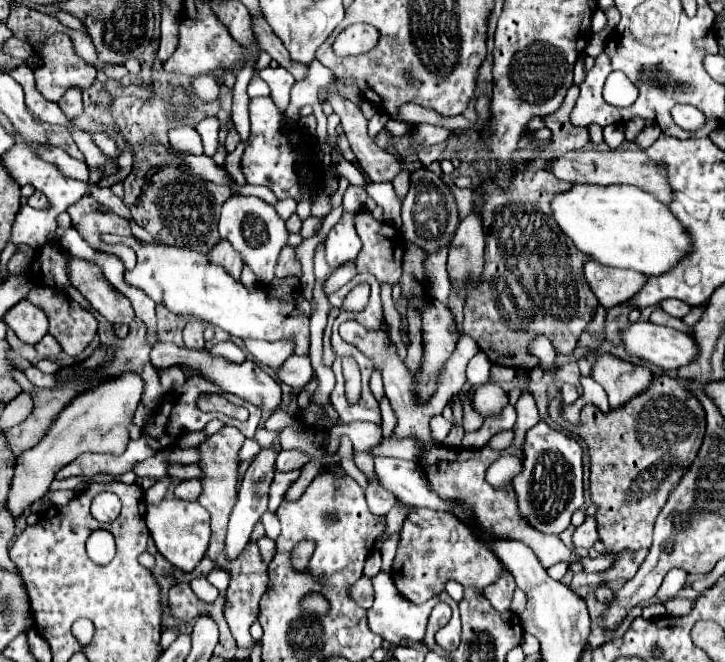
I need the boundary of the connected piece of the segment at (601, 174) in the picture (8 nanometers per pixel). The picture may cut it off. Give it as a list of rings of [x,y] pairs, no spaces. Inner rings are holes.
[[[578,149],[578,151],[568,151],[564,157],[554,159],[546,167],[550,173],[554,173],[558,179],[568,181],[568,183],[598,183],[598,185],[612,185],[612,183],[628,183],[644,189],[646,193],[654,195],[662,203],[672,201],[672,191],[666,179],[666,171],[662,167],[654,165],[644,151],[636,149],[608,149],[608,151],[598,151],[598,149]]]

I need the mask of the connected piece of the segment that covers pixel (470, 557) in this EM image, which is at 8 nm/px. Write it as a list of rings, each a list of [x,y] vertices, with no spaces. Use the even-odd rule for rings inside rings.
[[[410,509],[400,531],[400,543],[392,565],[392,579],[398,591],[412,603],[424,603],[444,591],[448,579],[456,579],[464,587],[486,587],[502,575],[506,567],[498,565],[498,557],[488,551],[474,533],[454,515],[446,511]]]

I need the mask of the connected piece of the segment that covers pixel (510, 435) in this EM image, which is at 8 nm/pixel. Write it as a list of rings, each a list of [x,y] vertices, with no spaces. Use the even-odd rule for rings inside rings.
[[[508,429],[508,431],[502,431],[502,433],[496,433],[486,445],[492,447],[492,449],[506,449],[510,445],[510,441],[514,439],[514,431]]]

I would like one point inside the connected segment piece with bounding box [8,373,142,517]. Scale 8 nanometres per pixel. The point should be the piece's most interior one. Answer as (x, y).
(96, 422)

